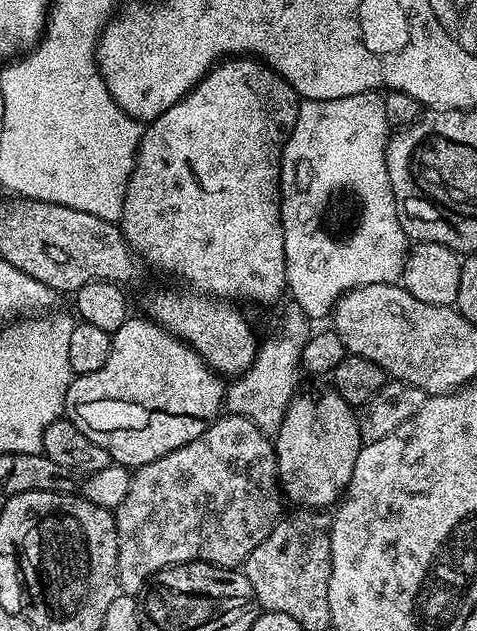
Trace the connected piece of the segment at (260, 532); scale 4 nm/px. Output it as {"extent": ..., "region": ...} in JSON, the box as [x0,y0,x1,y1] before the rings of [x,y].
{"extent":[115,415,283,597],"region":[[[222,415],[191,443],[140,466],[130,476],[127,497],[115,510],[119,539],[119,590],[137,597],[160,569],[188,561],[206,561],[225,569],[244,566],[245,560],[267,539],[282,516],[283,494],[277,480],[274,442],[250,419]]]}

